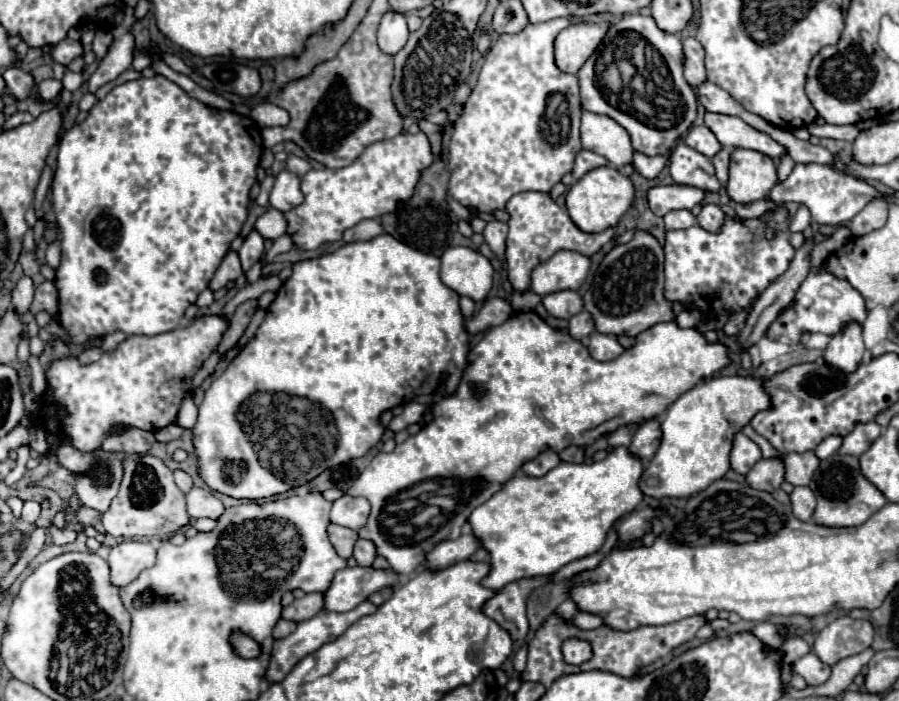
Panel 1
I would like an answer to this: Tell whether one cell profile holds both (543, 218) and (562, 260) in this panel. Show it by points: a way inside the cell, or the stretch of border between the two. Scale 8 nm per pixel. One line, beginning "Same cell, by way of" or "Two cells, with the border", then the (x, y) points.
Two cells, with the border (530, 290), (531, 275), (535, 267), (548, 261), (557, 251), (570, 249), (571, 251), (581, 252), (583, 255), (591, 256)

